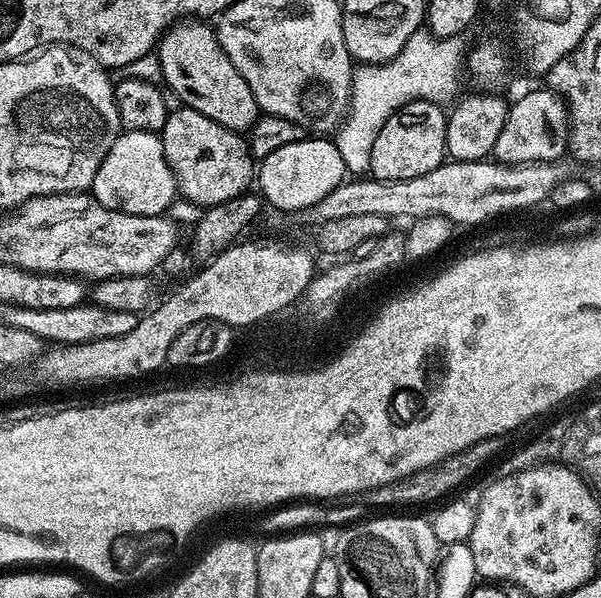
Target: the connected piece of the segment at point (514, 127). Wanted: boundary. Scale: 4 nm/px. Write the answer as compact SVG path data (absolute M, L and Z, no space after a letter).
M550 87L543 89L531 89L524 97L510 102L505 119L505 128L497 138L494 160L504 165L532 165L534 161L557 161L568 152L569 149L569 114L567 102Z

